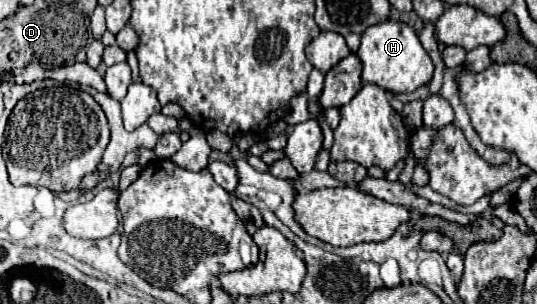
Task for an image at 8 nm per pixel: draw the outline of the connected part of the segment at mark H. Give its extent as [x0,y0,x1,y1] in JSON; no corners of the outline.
[356,20,434,92]

